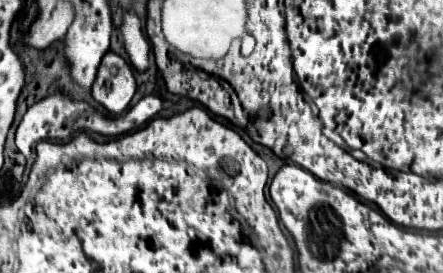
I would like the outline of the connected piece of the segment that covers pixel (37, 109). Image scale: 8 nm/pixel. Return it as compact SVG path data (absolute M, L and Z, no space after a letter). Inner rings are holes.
M50 94L50 96L42 98L40 102L36 102L34 106L30 106L28 112L24 114L22 122L16 128L16 146L28 158L32 154L32 144L38 144L40 140L66 140L66 138L74 136L78 130L88 130L88 132L96 132L96 134L104 134L104 136L120 136L120 134L126 134L126 132L138 128L142 122L148 122L162 109L161 97L150 94L144 96L136 106L132 106L128 112L124 112L120 116L104 116L104 114L96 114L96 110L88 102L74 100L66 94Z

